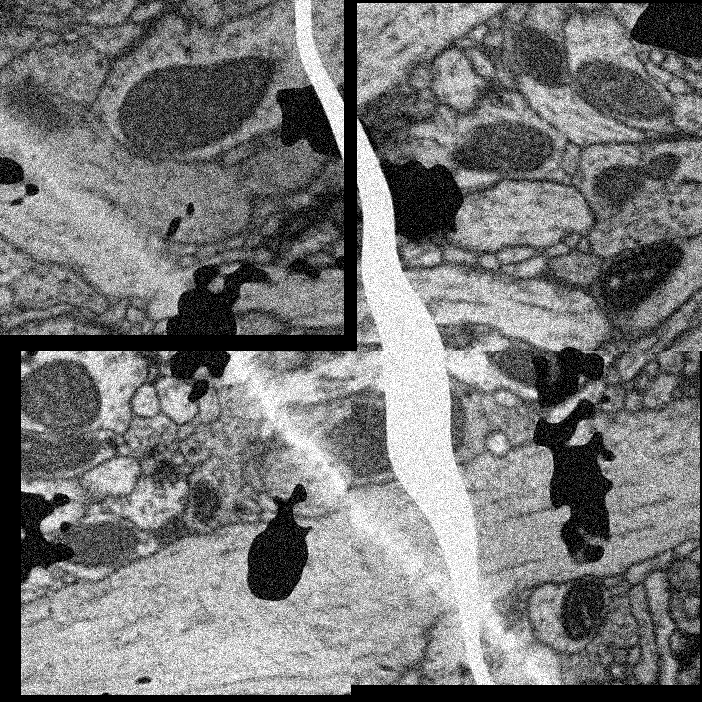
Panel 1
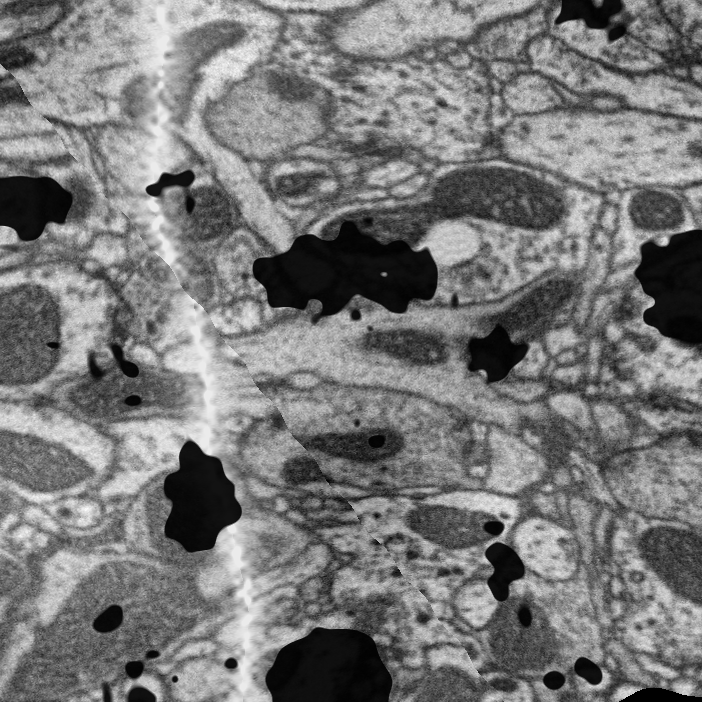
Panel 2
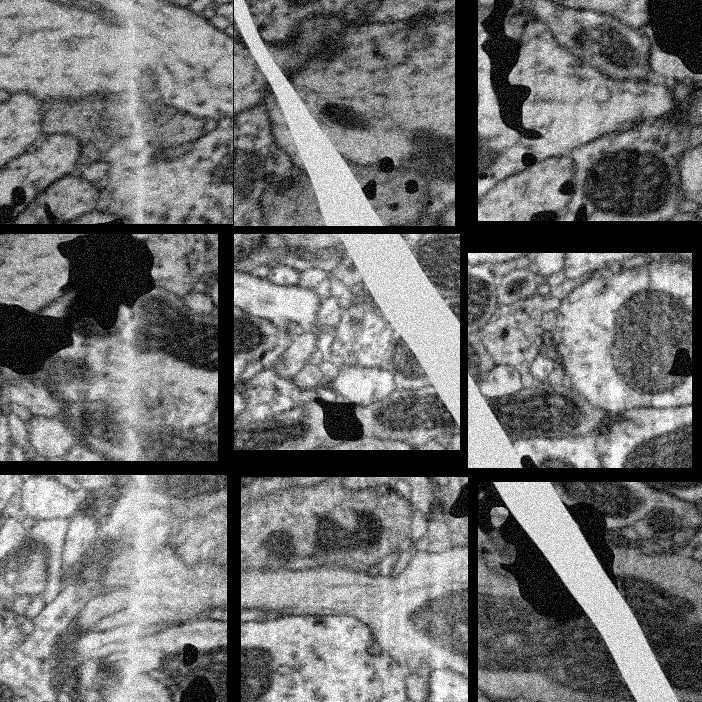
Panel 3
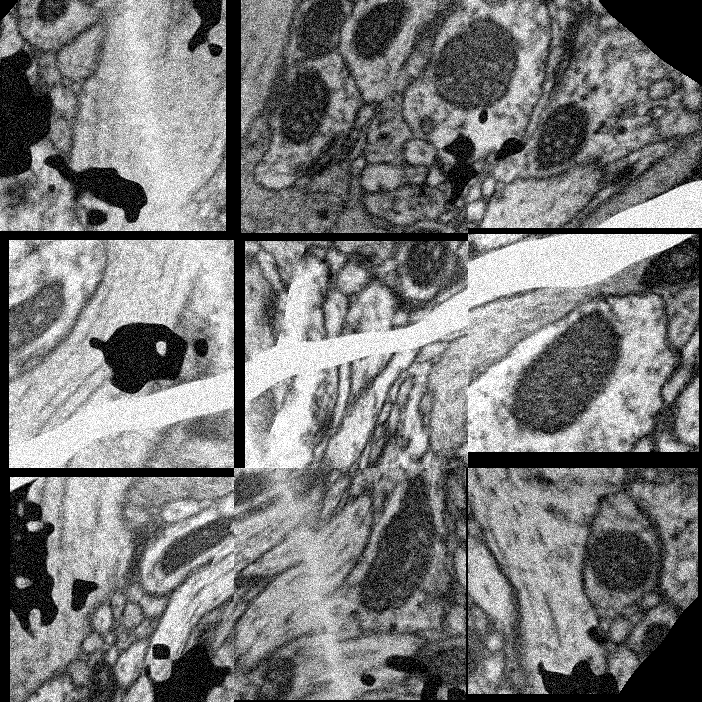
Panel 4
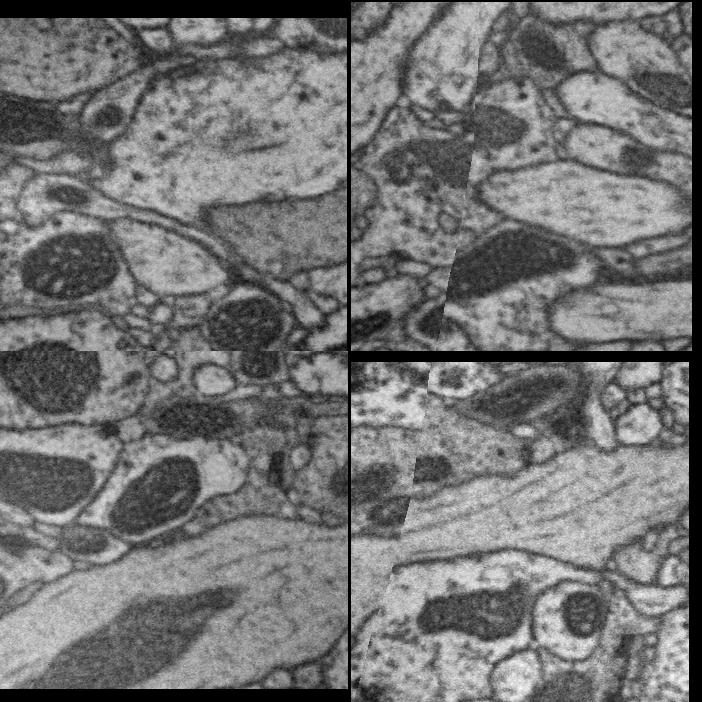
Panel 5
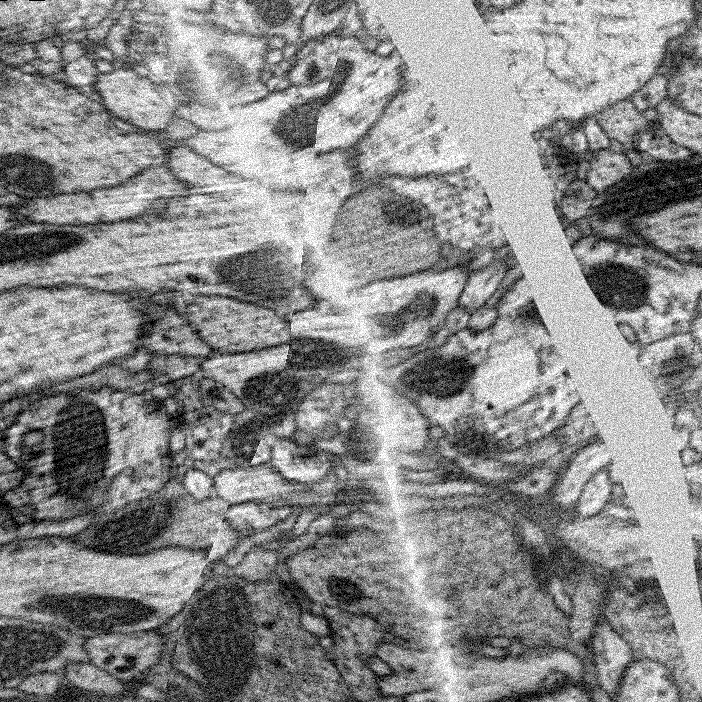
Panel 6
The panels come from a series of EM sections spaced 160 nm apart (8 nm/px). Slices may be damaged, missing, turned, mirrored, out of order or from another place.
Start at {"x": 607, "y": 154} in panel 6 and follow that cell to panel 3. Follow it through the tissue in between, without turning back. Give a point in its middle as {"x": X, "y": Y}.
{"x": 69, "y": 199}

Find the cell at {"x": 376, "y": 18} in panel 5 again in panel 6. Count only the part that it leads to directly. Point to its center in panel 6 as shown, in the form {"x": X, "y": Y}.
{"x": 316, "y": 61}

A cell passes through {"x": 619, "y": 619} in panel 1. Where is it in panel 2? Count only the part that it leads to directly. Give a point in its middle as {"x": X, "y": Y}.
{"x": 548, "y": 624}

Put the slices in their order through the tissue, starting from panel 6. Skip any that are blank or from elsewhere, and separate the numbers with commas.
6, 2, 3, 5, 4, 1

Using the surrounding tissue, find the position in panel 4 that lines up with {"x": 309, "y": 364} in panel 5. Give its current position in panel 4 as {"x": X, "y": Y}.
{"x": 326, "y": 272}

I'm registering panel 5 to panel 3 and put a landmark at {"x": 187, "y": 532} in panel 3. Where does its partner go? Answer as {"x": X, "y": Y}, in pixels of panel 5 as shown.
{"x": 509, "y": 458}

